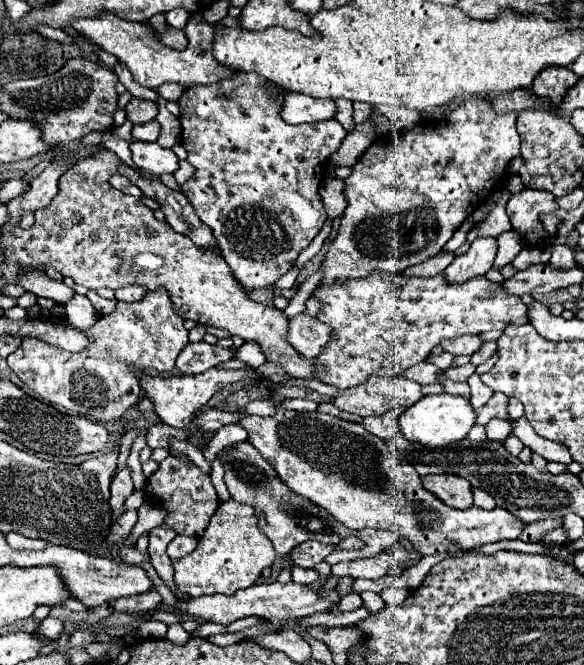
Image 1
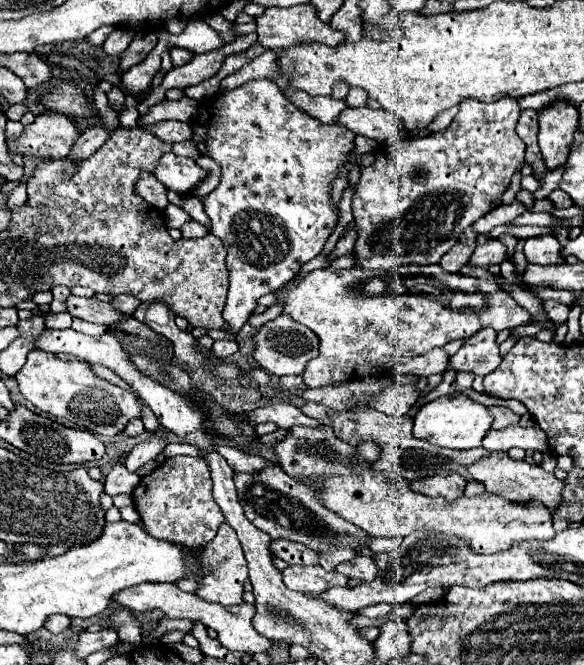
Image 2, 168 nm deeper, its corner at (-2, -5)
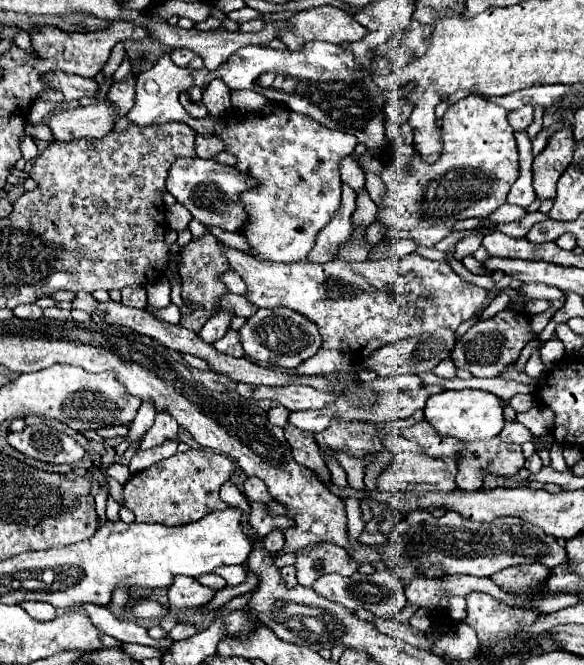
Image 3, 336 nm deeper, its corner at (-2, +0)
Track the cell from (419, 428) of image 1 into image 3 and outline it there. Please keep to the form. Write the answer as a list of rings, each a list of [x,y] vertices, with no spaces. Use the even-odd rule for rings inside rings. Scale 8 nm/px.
[[[444,390],[428,398],[424,418],[436,428],[440,436],[452,436],[456,440],[488,440],[504,428],[504,404],[498,396],[482,390]]]

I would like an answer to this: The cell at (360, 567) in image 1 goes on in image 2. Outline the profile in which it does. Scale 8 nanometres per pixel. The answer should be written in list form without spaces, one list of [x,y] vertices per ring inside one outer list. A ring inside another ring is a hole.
[[[356,555],[352,561],[338,565],[338,573],[360,581],[372,581],[376,577],[376,571],[376,561],[366,555]]]

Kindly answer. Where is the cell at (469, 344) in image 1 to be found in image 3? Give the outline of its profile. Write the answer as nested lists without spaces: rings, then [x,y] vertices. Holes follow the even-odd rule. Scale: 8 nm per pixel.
[[[502,310],[496,316],[488,320],[476,322],[454,346],[450,358],[454,360],[456,368],[468,370],[472,376],[478,378],[494,378],[500,376],[500,370],[504,366],[510,366],[518,360],[522,348],[532,342],[538,334],[530,328],[530,316],[528,314],[512,314],[512,310]]]

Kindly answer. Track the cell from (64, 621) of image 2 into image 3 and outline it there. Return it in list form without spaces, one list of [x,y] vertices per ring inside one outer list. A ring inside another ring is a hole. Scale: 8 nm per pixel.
[[[20,602],[20,606],[22,606],[32,618],[38,618],[38,620],[42,620],[42,622],[56,618],[56,610],[54,610],[50,604],[44,604],[44,602]]]

